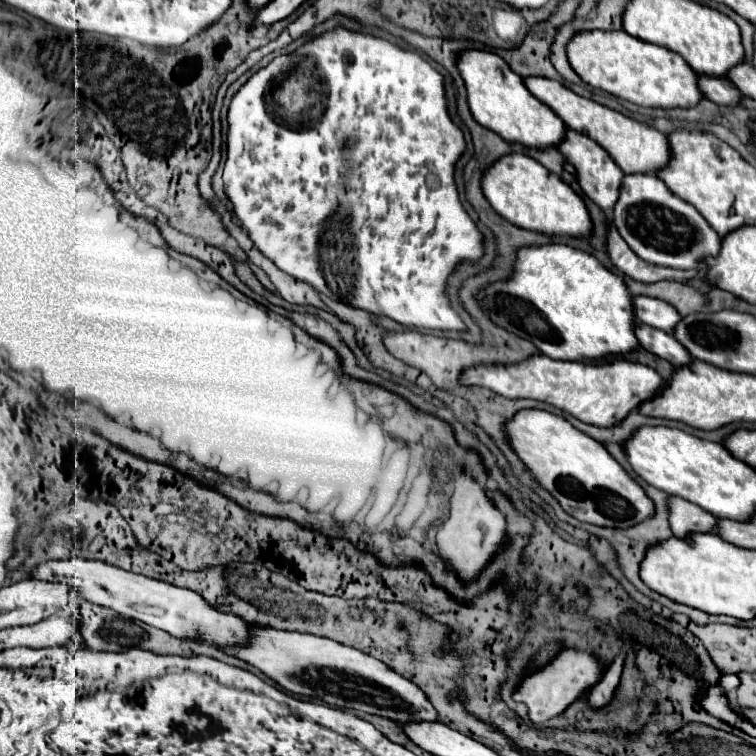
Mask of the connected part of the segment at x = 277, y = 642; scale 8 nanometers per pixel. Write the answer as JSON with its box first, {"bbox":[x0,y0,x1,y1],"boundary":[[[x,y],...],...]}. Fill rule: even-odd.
{"bbox":[220,625,438,723],"boundary":[[[254,625],[246,645],[234,645],[234,649],[220,651],[256,667],[268,679],[298,697],[314,697],[338,709],[356,709],[402,723],[438,721],[436,709],[430,705],[420,687],[388,669],[382,661],[326,637]]]}

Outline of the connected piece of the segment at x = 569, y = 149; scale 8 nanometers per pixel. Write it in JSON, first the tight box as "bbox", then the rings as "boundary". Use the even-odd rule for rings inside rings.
{"bbox":[558,129,622,211],"boundary":[[[568,129],[566,139],[562,145],[558,145],[558,149],[562,151],[562,155],[568,159],[568,163],[572,163],[578,171],[578,183],[582,187],[582,191],[604,211],[612,211],[614,203],[618,201],[618,189],[622,185],[622,169],[614,163],[614,159],[606,153],[606,149],[602,149],[596,141],[592,141],[586,135],[576,133],[574,129]]]}

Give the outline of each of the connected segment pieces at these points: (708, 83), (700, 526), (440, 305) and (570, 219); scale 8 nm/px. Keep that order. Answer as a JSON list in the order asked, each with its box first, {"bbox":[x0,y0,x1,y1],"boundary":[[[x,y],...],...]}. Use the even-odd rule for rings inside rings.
[{"bbox":[698,75,742,107],"boundary":[[[700,75],[698,85],[702,87],[702,93],[710,101],[714,101],[718,105],[736,107],[742,101],[742,93],[734,87],[732,81],[724,79],[724,77],[706,77],[706,75]]]},{"bbox":[670,497,718,537],"boundary":[[[670,497],[670,527],[676,537],[716,533],[718,519],[682,497]]]},{"bbox":[224,27,484,331],"boundary":[[[334,27],[332,31],[326,31],[322,35],[316,35],[304,45],[306,57],[314,57],[316,65],[324,73],[326,85],[328,85],[328,103],[326,111],[322,115],[322,121],[314,125],[314,129],[306,131],[290,131],[282,125],[276,125],[266,109],[264,109],[264,91],[272,75],[282,73],[284,67],[290,65],[290,57],[276,57],[270,65],[262,67],[258,73],[254,73],[232,97],[230,109],[228,109],[228,141],[226,141],[226,163],[224,163],[224,193],[234,205],[234,213],[238,215],[242,227],[248,231],[248,237],[258,247],[258,251],[268,257],[280,271],[292,275],[294,279],[310,283],[316,291],[322,291],[324,295],[342,301],[344,305],[350,305],[354,309],[364,309],[372,315],[390,317],[396,323],[404,327],[416,327],[416,329],[440,329],[440,331],[466,331],[466,325],[462,323],[460,315],[452,309],[450,299],[446,297],[448,277],[450,273],[464,261],[476,261],[484,255],[484,235],[476,227],[476,223],[466,213],[464,205],[460,203],[458,189],[454,181],[454,171],[458,159],[464,155],[466,139],[462,129],[452,121],[448,115],[448,99],[444,89],[444,77],[426,63],[416,51],[402,49],[400,45],[376,37],[372,33],[362,31],[350,31],[346,27]],[[430,177],[436,177],[434,189],[430,189]]]},{"bbox":[482,153,592,239],"boundary":[[[512,153],[498,159],[486,169],[482,177],[482,189],[490,205],[516,227],[544,235],[568,235],[578,239],[592,233],[592,219],[584,199],[556,173],[548,171],[528,155]]]}]

